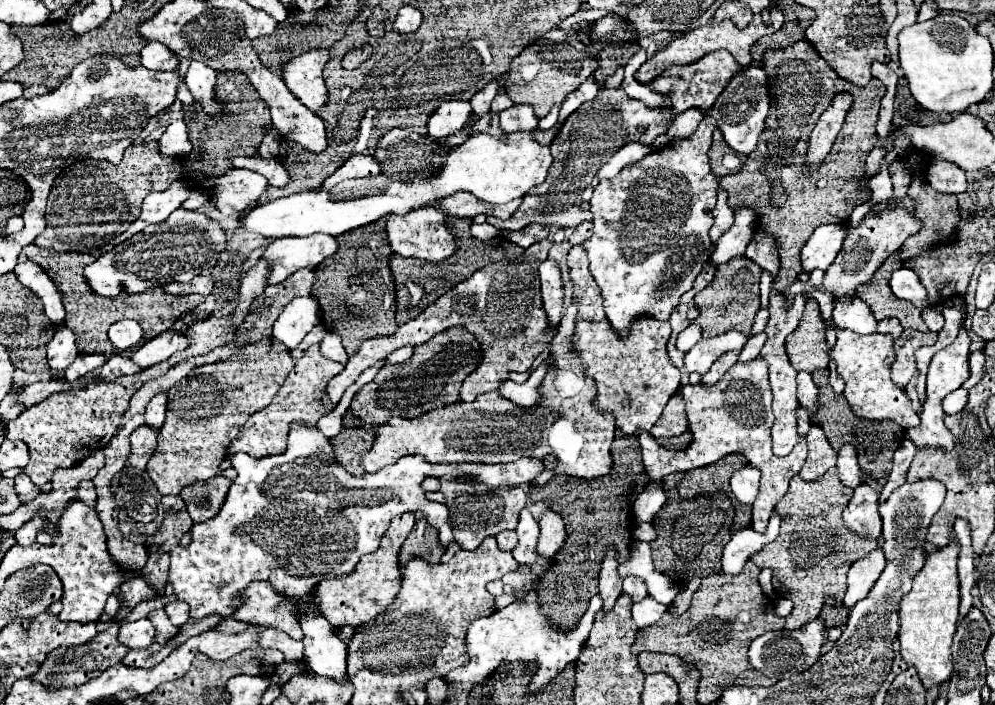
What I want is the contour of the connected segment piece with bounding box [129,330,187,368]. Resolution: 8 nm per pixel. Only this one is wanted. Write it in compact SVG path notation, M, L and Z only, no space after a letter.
M167 330L163 334L159 334L157 338L151 338L147 340L143 346L139 346L137 350L133 350L129 354L129 360L135 362L137 366L141 368L149 368L153 364L159 364L163 362L165 358L169 358L171 354L179 352L187 348L187 340L183 334L179 332L173 332L173 330Z

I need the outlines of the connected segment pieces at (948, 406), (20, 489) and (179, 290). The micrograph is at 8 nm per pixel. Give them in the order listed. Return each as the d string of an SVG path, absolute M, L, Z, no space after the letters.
M957 388L957 390L953 390L951 394L947 394L943 398L943 412L945 414L957 414L959 410L963 410L965 402L967 402L967 390Z
M23 472L15 477L14 485L21 504L32 502L38 494L41 494L39 487L34 485Z
M195 276L187 284L171 282L171 284L163 286L163 290L169 292L169 294L201 294L201 296L209 296L211 290L213 290L213 280L209 276Z

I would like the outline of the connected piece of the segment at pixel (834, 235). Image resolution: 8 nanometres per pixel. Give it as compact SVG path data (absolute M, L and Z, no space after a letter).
M845 224L819 226L801 250L803 272L811 272L815 268L827 270L829 264L833 262L833 258L837 256L837 252L841 250L845 238L847 238Z

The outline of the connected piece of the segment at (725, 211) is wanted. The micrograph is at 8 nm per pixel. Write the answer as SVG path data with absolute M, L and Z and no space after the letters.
M719 188L719 192L717 192L717 206L715 206L713 214L715 214L715 224L709 230L709 238L713 244L717 244L721 234L725 230L729 230L733 226L733 220L735 220L733 210L727 206L727 192L723 188Z

